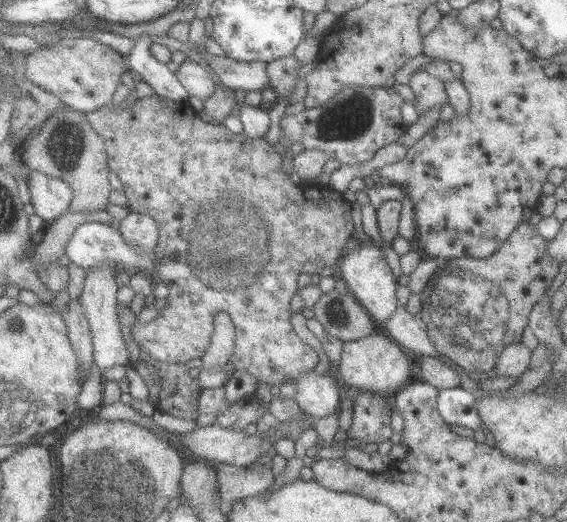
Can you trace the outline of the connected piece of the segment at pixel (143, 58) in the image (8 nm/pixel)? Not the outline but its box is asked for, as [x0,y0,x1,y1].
[129,34,190,102]

